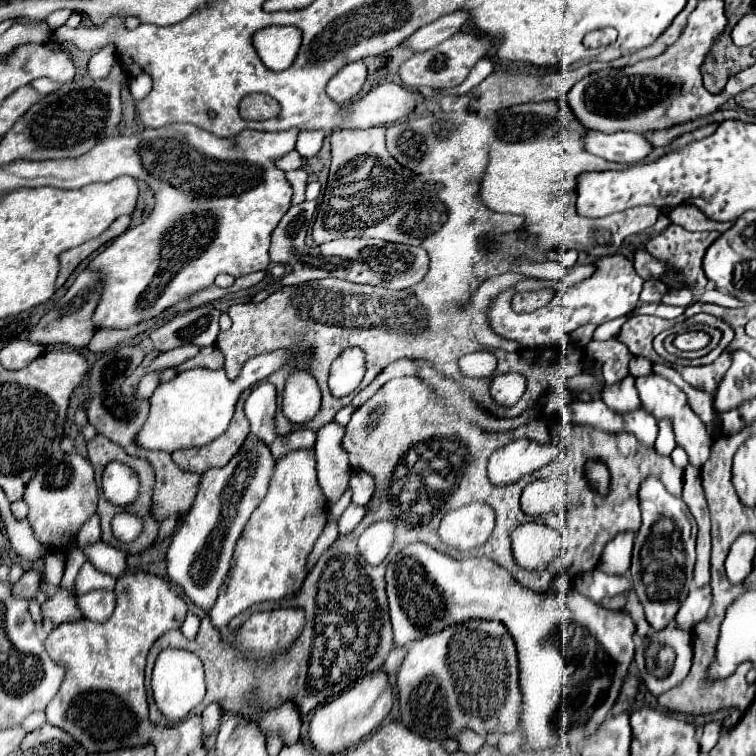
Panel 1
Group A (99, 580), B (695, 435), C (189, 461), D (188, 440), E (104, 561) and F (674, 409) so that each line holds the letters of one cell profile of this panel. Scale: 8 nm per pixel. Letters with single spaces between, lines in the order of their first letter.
A
B F
C
D
E

